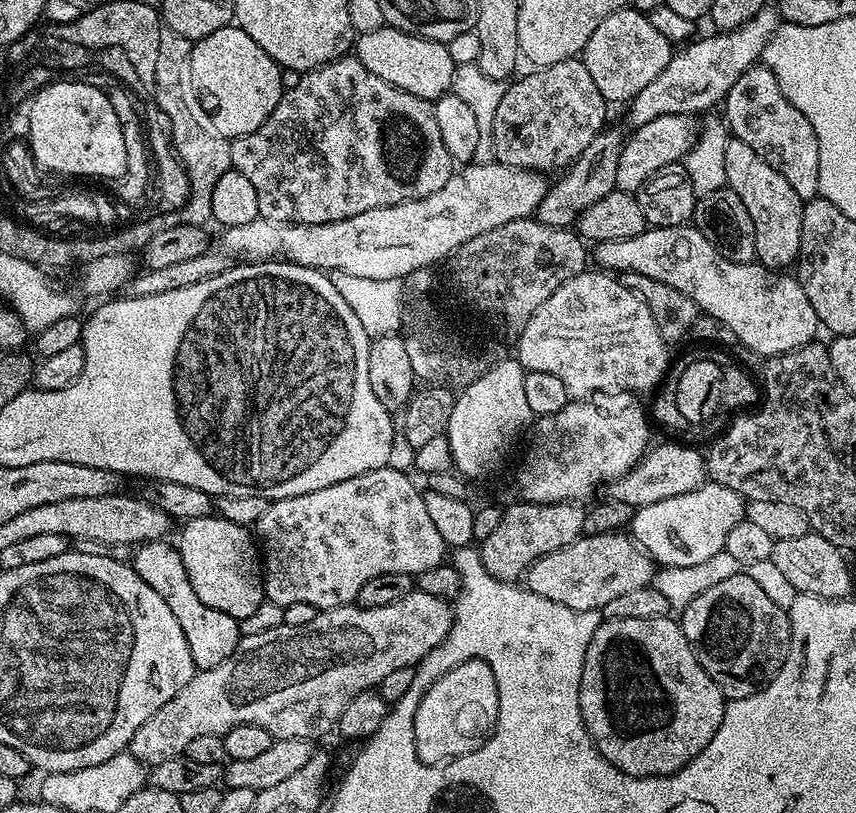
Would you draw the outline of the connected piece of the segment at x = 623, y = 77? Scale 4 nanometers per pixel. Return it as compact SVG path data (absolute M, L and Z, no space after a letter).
M629 6L608 15L587 40L580 58L607 103L631 103L669 65L674 46L651 25L648 16Z

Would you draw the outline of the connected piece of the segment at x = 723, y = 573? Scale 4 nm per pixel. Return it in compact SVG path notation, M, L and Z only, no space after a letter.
M725 551L714 554L714 558L706 558L706 562L698 562L698 566L661 567L655 573L654 587L666 598L672 610L682 610L687 604L694 602L694 598L698 598L698 594L710 590L710 586L718 586L718 582L722 582L726 578L734 578L741 571L750 578L754 578L754 582L758 582L758 586L762 586L762 591L770 598L770 602L774 602L774 606L786 610L792 605L798 594L794 586L790 585L789 580L785 579L785 575L774 566L774 562L771 560L750 562L743 565L742 568L738 558L733 558Z

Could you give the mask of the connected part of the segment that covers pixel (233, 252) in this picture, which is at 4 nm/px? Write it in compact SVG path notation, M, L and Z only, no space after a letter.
M472 162L453 171L446 186L434 190L434 194L426 194L426 198L366 210L366 214L354 214L354 218L310 225L279 224L261 218L246 222L246 226L224 228L223 251L229 257L240 256L236 258L252 262L280 257L329 273L404 280L419 268L431 269L435 260L447 261L453 252L470 242L470 238L478 238L478 234L486 234L486 230L506 226L506 222L529 219L549 187L549 177L539 172L511 168L499 162Z

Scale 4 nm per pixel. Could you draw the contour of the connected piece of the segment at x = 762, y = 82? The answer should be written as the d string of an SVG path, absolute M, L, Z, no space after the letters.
M753 66L748 68L734 86L730 86L727 96L722 101L723 119L729 133L735 139L746 142L762 162L778 170L800 200L814 200L820 196L818 190L818 138L814 126L806 122L806 114L798 110L782 94L778 78L769 68Z

